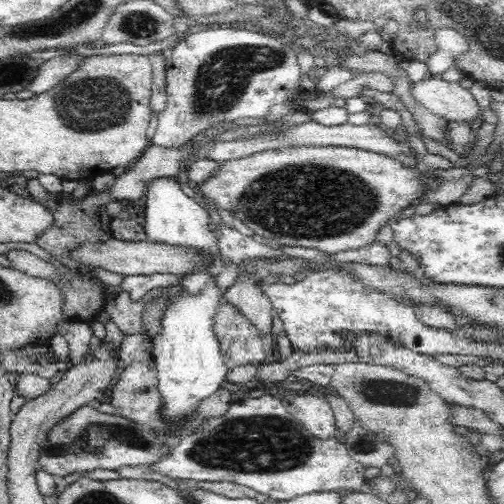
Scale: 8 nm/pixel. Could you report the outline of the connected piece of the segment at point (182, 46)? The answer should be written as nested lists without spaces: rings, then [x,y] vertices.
[[[217,26],[208,28],[204,27],[202,31],[188,36],[186,40],[178,42],[176,46],[173,46],[172,52],[166,52],[166,66],[165,66],[165,91],[166,91],[166,104],[165,109],[159,114],[158,125],[154,136],[148,141],[150,148],[160,148],[161,150],[176,150],[186,146],[189,142],[195,140],[197,137],[204,135],[208,132],[217,129],[221,125],[224,125],[224,120],[227,122],[233,121],[255,121],[263,119],[269,112],[270,107],[279,106],[287,100],[287,95],[291,88],[293,88],[300,79],[300,70],[297,63],[297,50],[288,41],[282,40],[277,37],[265,35],[258,32],[252,32],[249,30],[236,30],[229,26]]]

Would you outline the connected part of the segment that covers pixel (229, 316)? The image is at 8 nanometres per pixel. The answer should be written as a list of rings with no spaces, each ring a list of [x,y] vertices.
[[[223,303],[213,321],[223,361],[228,368],[264,361],[267,354],[262,349],[262,341],[258,337],[261,332],[237,306]]]

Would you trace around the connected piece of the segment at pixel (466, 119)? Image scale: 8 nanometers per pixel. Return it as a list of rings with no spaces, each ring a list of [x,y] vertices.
[[[427,76],[423,81],[416,83],[411,89],[413,98],[420,103],[426,110],[440,118],[448,120],[452,124],[464,124],[472,126],[474,122],[487,122],[488,110],[480,108],[472,93],[463,88],[459,82],[448,82],[440,76]]]

